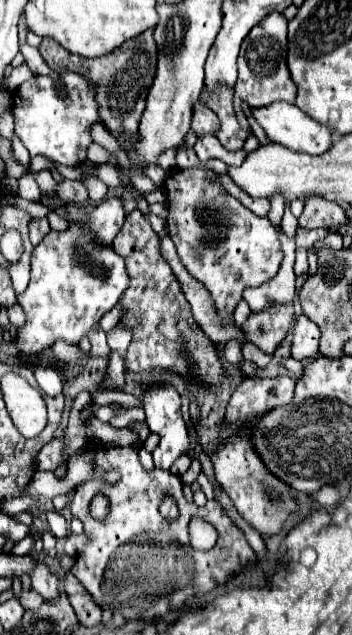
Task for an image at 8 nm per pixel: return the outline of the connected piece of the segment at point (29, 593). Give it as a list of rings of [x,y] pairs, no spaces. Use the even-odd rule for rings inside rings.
[[[31,588],[29,590],[21,590],[21,596],[19,596],[19,600],[21,600],[21,604],[23,604],[23,608],[25,610],[37,610],[41,604],[43,604],[43,600],[41,600],[41,596],[37,594],[37,592],[33,592]]]

